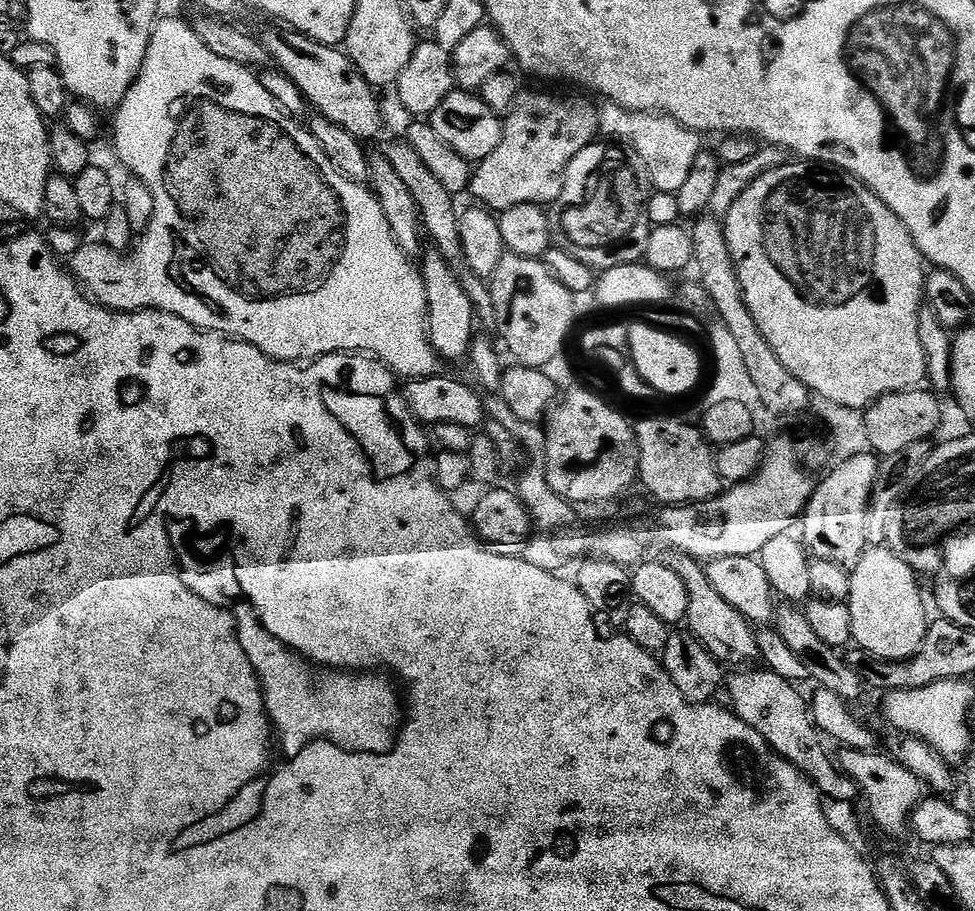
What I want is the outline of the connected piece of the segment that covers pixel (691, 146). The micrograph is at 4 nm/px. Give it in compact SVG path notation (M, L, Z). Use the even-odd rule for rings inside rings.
M604 106L600 108L600 131L613 141L623 142L638 154L638 158L642 158L648 171L648 183L659 192L674 194L681 189L690 174L693 159L702 151L701 135L684 128L667 114L632 112L628 108Z

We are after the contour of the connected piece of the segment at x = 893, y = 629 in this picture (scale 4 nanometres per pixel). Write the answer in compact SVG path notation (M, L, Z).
M869 547L851 569L846 603L852 619L852 639L855 647L869 652L873 660L907 662L923 646L930 617L920 597L917 572L891 547L883 547Z

